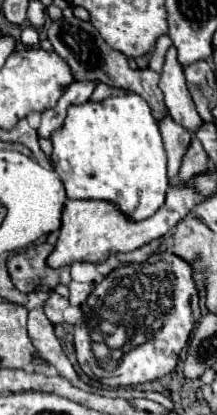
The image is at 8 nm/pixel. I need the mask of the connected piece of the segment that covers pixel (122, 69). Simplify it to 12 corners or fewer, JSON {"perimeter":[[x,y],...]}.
{"perimeter":[[76,17],[48,27],[74,81],[136,93],[156,121],[166,117],[160,73],[130,69]]}

